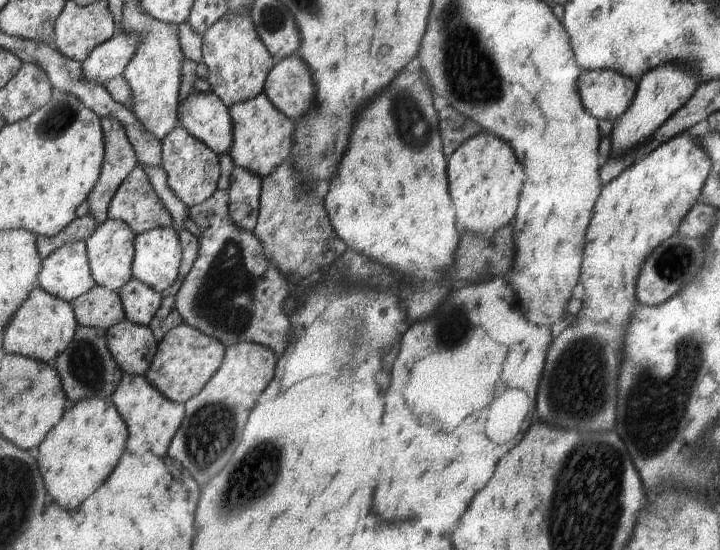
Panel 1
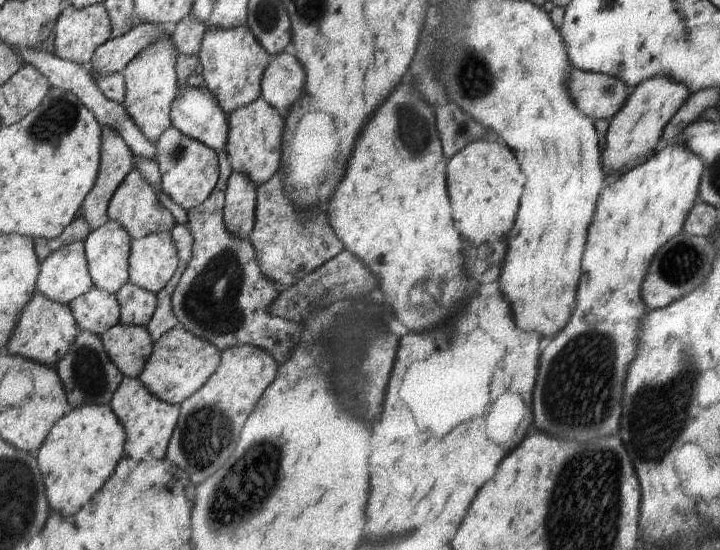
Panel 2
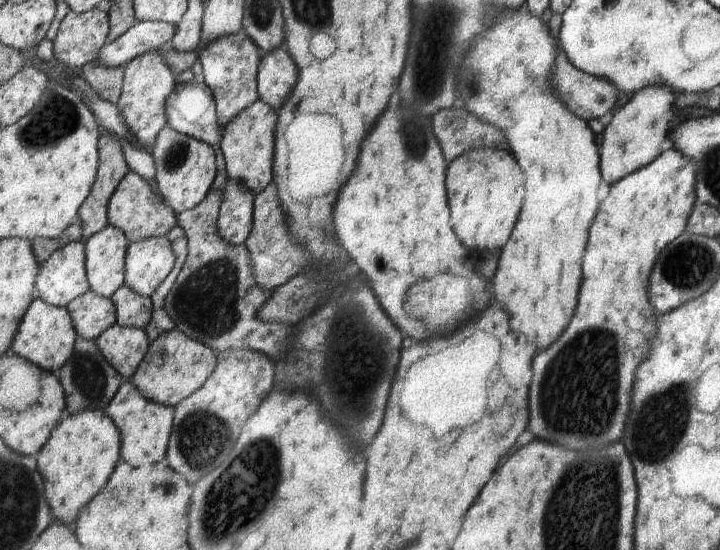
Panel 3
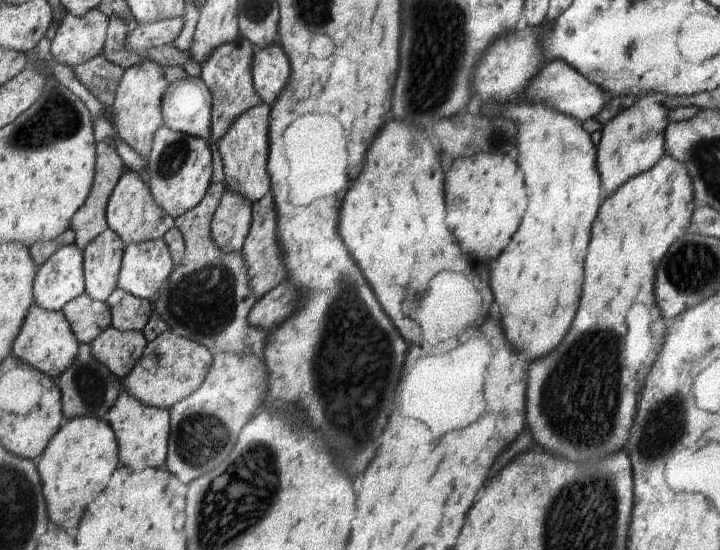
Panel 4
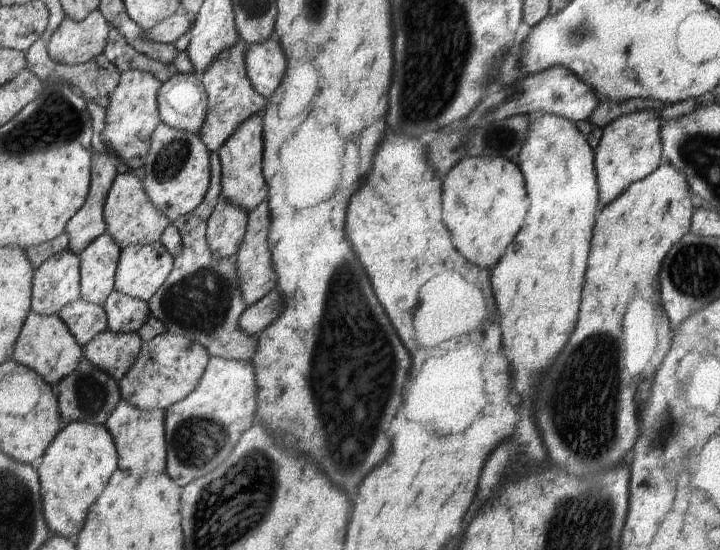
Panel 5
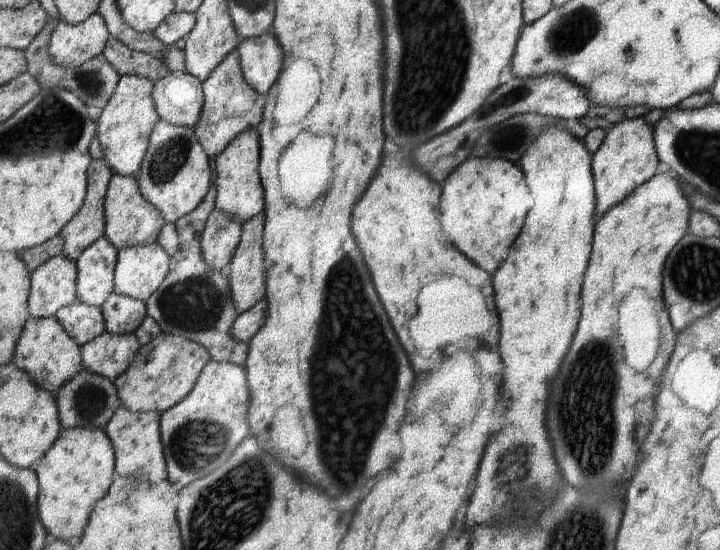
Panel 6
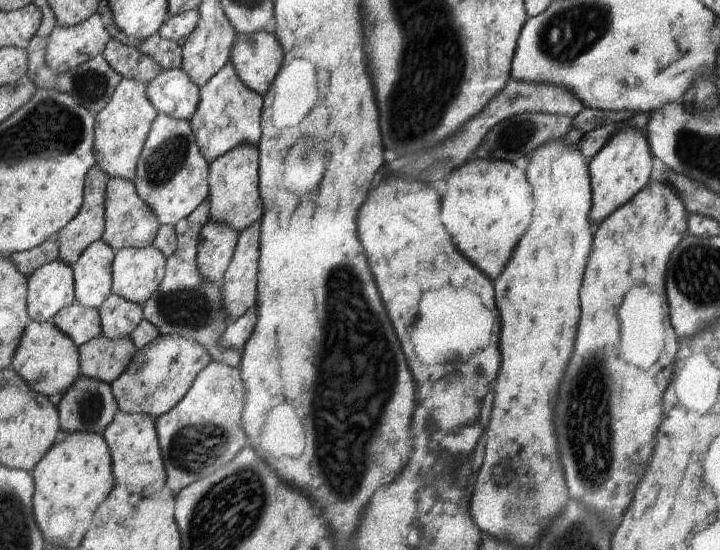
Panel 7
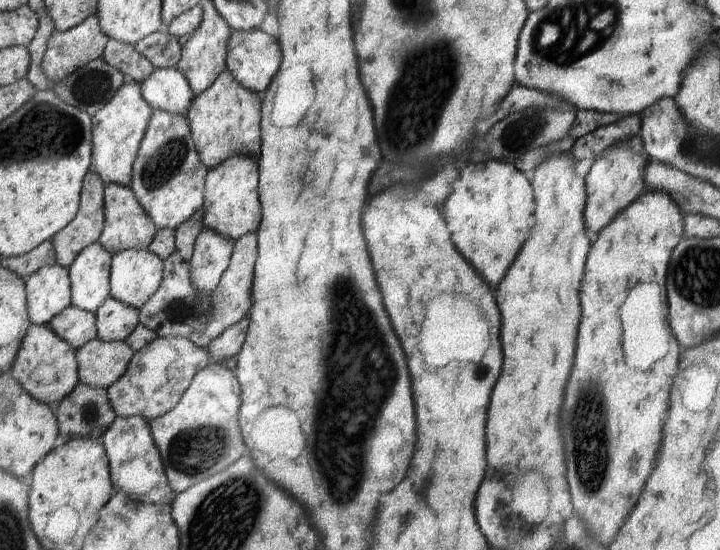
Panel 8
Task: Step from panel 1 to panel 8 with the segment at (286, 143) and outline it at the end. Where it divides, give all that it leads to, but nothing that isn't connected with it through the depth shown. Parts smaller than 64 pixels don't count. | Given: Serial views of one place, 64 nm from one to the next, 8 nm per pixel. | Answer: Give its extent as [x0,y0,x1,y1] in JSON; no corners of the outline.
[202,154,263,242]

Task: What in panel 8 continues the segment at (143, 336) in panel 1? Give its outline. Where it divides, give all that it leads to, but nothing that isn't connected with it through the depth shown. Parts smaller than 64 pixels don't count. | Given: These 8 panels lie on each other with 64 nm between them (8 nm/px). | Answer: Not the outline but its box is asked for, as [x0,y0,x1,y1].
[78,339,135,390]

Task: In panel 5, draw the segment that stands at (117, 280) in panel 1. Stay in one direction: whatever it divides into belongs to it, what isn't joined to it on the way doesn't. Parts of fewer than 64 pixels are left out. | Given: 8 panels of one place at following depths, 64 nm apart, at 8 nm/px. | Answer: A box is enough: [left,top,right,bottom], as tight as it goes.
[81,233,122,306]

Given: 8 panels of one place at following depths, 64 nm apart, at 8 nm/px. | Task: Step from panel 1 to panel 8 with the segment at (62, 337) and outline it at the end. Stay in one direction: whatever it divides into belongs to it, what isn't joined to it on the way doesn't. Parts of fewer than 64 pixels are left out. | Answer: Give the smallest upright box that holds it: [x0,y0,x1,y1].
[11,325,82,408]

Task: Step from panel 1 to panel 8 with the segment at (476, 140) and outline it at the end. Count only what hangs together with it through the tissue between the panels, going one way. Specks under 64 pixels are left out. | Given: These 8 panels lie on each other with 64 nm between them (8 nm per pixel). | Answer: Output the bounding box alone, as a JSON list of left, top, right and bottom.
[443,160,535,286]

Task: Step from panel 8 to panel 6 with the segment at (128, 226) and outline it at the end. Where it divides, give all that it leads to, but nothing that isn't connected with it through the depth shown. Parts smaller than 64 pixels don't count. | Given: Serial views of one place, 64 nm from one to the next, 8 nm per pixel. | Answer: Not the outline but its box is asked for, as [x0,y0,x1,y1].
[106,174,167,250]

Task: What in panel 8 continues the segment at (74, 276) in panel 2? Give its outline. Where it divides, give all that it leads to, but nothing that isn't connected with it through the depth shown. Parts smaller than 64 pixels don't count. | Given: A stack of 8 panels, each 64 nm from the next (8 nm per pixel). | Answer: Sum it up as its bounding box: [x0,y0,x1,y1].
[26,266,72,326]

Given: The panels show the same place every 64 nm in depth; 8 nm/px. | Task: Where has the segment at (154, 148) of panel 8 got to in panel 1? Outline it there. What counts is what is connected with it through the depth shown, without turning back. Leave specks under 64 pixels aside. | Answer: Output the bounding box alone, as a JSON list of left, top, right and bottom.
[163,124,222,208]

